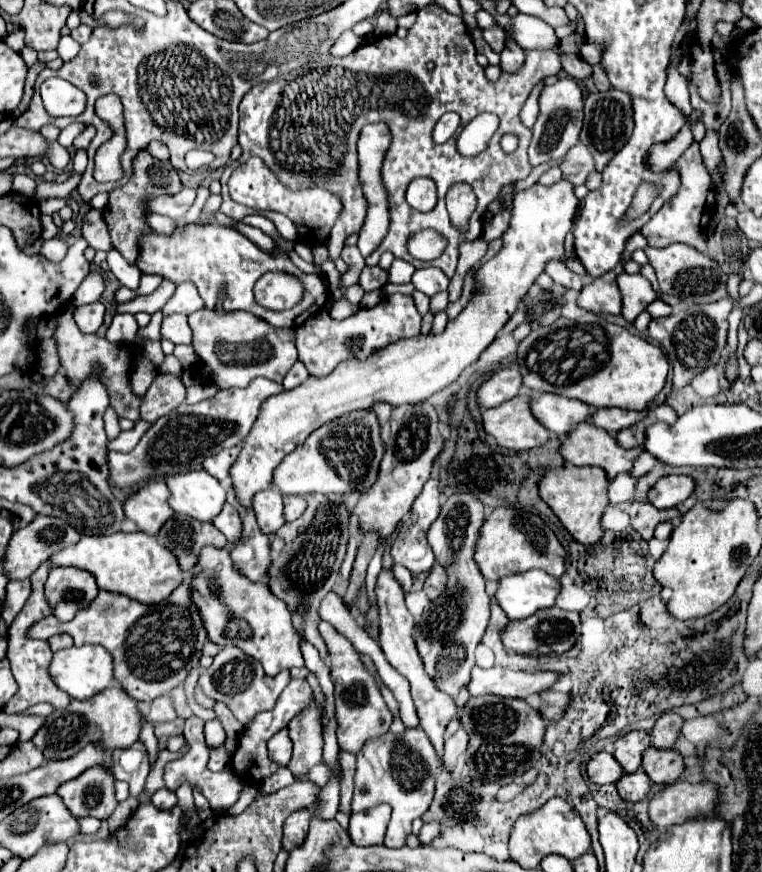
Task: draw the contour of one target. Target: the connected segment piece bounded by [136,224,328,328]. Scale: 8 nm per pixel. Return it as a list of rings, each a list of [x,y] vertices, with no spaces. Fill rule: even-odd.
[[[190,224],[182,230],[176,228],[176,232],[172,236],[160,236],[156,232],[150,232],[140,238],[140,250],[142,252],[140,252],[140,258],[136,260],[136,266],[144,274],[162,274],[164,278],[168,278],[176,284],[186,282],[186,280],[194,282],[208,308],[216,306],[218,296],[222,292],[222,308],[224,310],[252,312],[254,316],[258,316],[260,320],[268,322],[274,328],[296,328],[310,316],[318,314],[328,300],[328,290],[326,290],[326,284],[322,282],[320,274],[304,274],[300,268],[296,268],[292,264],[292,260],[280,246],[276,246],[276,250],[272,250],[272,252],[264,252],[252,240],[248,240],[244,234],[240,234],[238,230],[224,228],[220,224],[208,224],[208,226]],[[270,270],[292,272],[298,278],[302,278],[306,294],[304,294],[304,300],[296,308],[284,310],[284,312],[272,312],[272,310],[266,310],[256,304],[252,288],[254,288],[256,280],[264,272],[270,272]]]

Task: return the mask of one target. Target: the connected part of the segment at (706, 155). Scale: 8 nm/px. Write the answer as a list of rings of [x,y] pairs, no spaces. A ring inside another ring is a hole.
[[[712,130],[706,132],[706,138],[700,142],[700,154],[702,154],[704,166],[712,174],[714,186],[718,188],[718,182],[720,182],[718,166],[722,164],[722,154],[720,154],[720,148],[718,148],[718,134],[716,132],[712,132]]]

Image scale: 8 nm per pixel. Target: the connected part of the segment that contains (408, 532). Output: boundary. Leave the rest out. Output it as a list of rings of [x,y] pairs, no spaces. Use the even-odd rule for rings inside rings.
[[[432,476],[432,478],[424,484],[422,492],[416,496],[416,500],[414,500],[414,504],[412,504],[412,510],[410,510],[410,516],[406,518],[406,522],[404,522],[404,526],[402,526],[402,532],[398,534],[396,542],[392,544],[390,554],[392,554],[394,564],[406,566],[406,568],[412,570],[414,574],[420,574],[420,572],[428,574],[428,572],[432,570],[436,558],[434,558],[434,554],[432,554],[432,550],[430,550],[430,546],[428,546],[428,542],[426,542],[426,534],[428,534],[428,528],[430,528],[430,524],[434,522],[434,518],[438,518],[438,512],[440,512],[440,482],[438,482],[436,476]]]

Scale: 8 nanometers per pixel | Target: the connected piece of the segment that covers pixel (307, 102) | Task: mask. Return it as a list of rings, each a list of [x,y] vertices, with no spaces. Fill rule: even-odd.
[[[430,4],[418,10],[418,20],[408,30],[406,38],[398,38],[396,34],[374,36],[344,58],[334,58],[330,54],[318,56],[312,64],[306,64],[302,70],[294,72],[294,82],[290,78],[276,78],[274,82],[254,86],[240,102],[238,142],[242,146],[242,156],[230,162],[220,176],[220,212],[232,220],[242,220],[250,214],[250,208],[230,198],[228,178],[232,170],[244,164],[250,156],[260,156],[266,166],[274,170],[276,176],[292,190],[324,186],[342,198],[344,210],[330,232],[328,244],[332,256],[336,254],[336,248],[340,254],[344,238],[352,232],[360,232],[368,210],[368,202],[358,178],[358,136],[362,126],[384,122],[392,134],[392,142],[382,162],[382,182],[388,194],[392,218],[386,238],[376,248],[376,252],[366,258],[366,264],[376,266],[380,256],[390,250],[396,258],[408,260],[416,268],[436,266],[448,278],[452,278],[458,264],[460,242],[478,240],[482,236],[482,216],[486,214],[488,204],[498,196],[504,184],[524,180],[530,174],[526,150],[532,138],[532,130],[520,122],[518,114],[534,84],[558,72],[560,60],[554,50],[528,50],[526,62],[518,74],[502,72],[498,82],[488,82],[484,68],[476,62],[476,48],[472,38],[466,36],[462,17],[448,14],[444,8]],[[426,62],[434,62],[436,68],[428,72]],[[446,112],[456,112],[460,116],[458,132],[482,112],[496,114],[500,118],[500,126],[494,132],[488,148],[478,156],[468,158],[456,150],[458,132],[444,144],[436,144],[432,140],[432,130]],[[506,132],[516,134],[520,140],[518,150],[512,154],[504,154],[498,144],[498,138],[502,138]],[[300,166],[306,170],[306,174],[300,172]],[[420,176],[432,178],[438,186],[438,204],[432,212],[426,214],[412,210],[404,198],[408,184]],[[454,182],[470,184],[478,198],[478,210],[474,210],[470,218],[468,234],[456,230],[444,210],[444,196]],[[426,228],[434,228],[448,240],[448,244],[440,258],[432,262],[418,262],[412,258],[406,244],[414,232]]]

